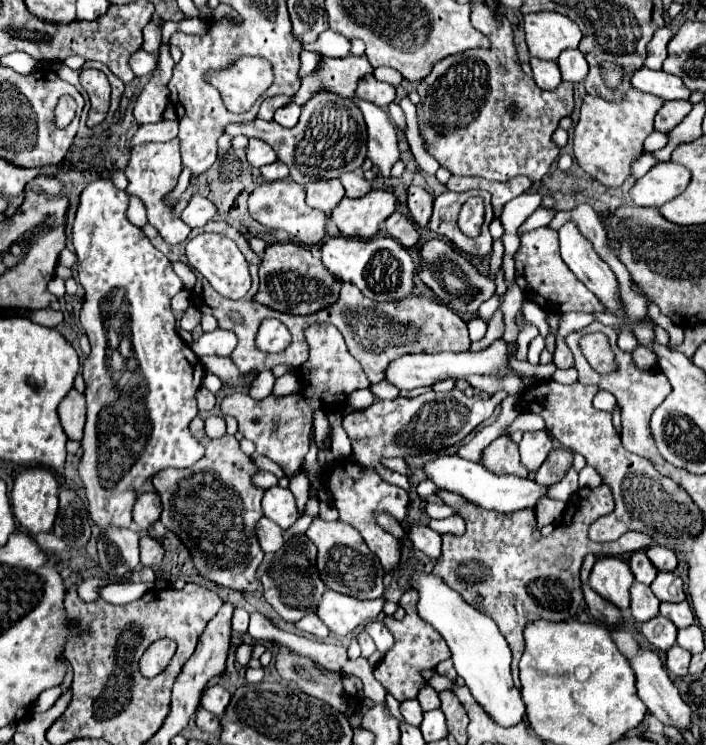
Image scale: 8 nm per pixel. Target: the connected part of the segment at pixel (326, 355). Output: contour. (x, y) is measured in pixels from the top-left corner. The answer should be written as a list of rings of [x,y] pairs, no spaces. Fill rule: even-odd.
[[[317,323],[305,329],[305,338],[309,344],[309,358],[301,365],[305,377],[305,389],[287,397],[269,395],[261,401],[251,399],[245,393],[233,393],[221,401],[221,413],[233,415],[239,423],[239,431],[245,439],[253,441],[257,453],[275,461],[287,477],[297,475],[303,465],[303,457],[309,451],[309,433],[313,427],[313,411],[317,407],[337,411],[339,405],[345,405],[345,399],[355,389],[367,389],[369,379],[361,369],[359,361],[347,351],[341,333],[329,323]]]

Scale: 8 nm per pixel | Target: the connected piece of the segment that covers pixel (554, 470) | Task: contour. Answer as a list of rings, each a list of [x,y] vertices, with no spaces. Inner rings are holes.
[[[559,449],[559,451],[551,451],[549,457],[545,459],[545,463],[535,471],[535,481],[541,485],[553,485],[559,483],[565,473],[569,471],[569,467],[573,465],[573,455],[567,449]]]

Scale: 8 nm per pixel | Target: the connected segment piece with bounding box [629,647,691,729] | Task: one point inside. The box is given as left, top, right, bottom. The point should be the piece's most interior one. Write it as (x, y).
(656, 690)

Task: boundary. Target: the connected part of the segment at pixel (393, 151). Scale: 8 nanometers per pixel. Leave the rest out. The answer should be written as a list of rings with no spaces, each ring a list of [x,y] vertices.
[[[355,99],[357,107],[363,113],[367,125],[367,157],[373,165],[379,167],[379,173],[389,177],[393,163],[401,157],[397,149],[397,131],[395,125],[389,121],[387,113],[373,105],[371,101]]]

